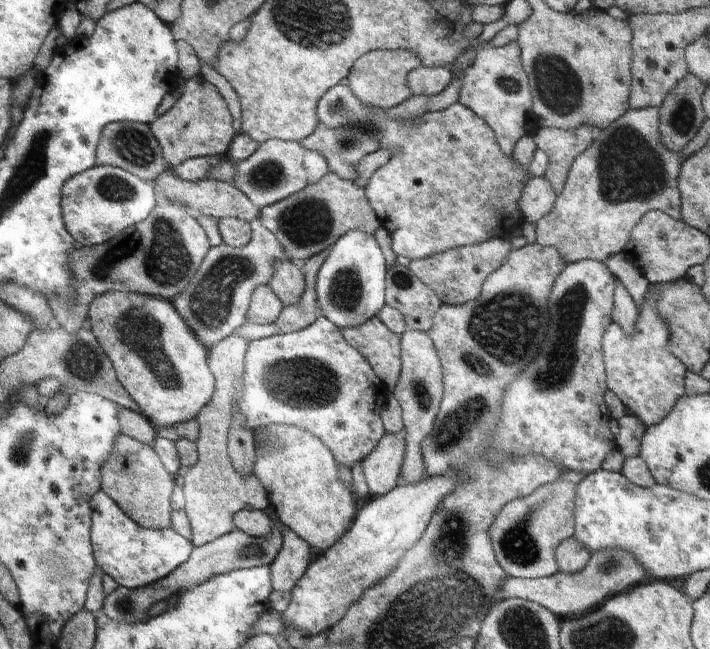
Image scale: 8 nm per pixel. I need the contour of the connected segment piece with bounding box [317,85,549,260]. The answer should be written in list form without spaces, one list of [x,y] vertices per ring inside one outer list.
[[[336,85],[328,89],[322,95],[322,98],[317,104],[317,115],[319,122],[323,122],[328,128],[337,129],[342,128],[344,125],[360,125],[361,127],[368,127],[368,122],[374,124],[374,129],[370,128],[370,131],[376,131],[379,139],[381,140],[381,148],[387,148],[391,150],[391,157],[389,161],[381,166],[378,170],[374,171],[374,174],[369,178],[368,182],[364,184],[365,193],[367,199],[370,201],[374,212],[379,216],[382,227],[391,234],[391,247],[397,256],[405,256],[406,258],[423,259],[427,256],[432,256],[436,253],[441,253],[442,251],[447,251],[448,249],[453,249],[454,247],[461,247],[464,245],[471,245],[474,243],[481,243],[485,240],[502,237],[510,240],[511,232],[514,228],[520,227],[524,224],[524,220],[520,214],[518,208],[518,202],[520,200],[520,195],[522,194],[522,189],[524,188],[525,182],[530,177],[542,177],[544,172],[546,172],[549,158],[548,155],[543,150],[538,150],[538,168],[527,168],[524,169],[515,161],[512,157],[506,157],[502,152],[500,145],[498,144],[495,132],[488,126],[485,120],[482,120],[475,112],[472,112],[467,106],[463,104],[454,103],[451,104],[447,109],[443,111],[434,111],[431,113],[424,113],[422,116],[417,117],[413,121],[395,121],[389,119],[385,112],[377,107],[372,107],[364,104],[361,100],[356,98],[356,95],[352,92],[349,86]]]

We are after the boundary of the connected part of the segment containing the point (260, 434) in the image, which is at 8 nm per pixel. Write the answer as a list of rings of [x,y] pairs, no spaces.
[[[272,423],[258,427],[255,434],[256,458],[253,474],[262,483],[271,502],[265,513],[271,521],[280,519],[284,526],[288,526],[305,540],[312,550],[318,549],[324,552],[329,549],[349,529],[357,514],[356,504],[352,501],[354,492],[352,469],[348,465],[336,462],[332,452],[318,437],[295,426]]]

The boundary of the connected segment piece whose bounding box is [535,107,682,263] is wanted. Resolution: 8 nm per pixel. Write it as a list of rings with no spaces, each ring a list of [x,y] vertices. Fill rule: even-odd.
[[[656,107],[627,110],[610,126],[596,131],[593,144],[574,159],[564,190],[556,197],[552,210],[535,224],[539,245],[556,248],[565,263],[584,259],[604,262],[608,256],[624,252],[632,229],[646,212],[659,210],[680,220],[681,196],[677,180],[682,158],[663,143],[659,118],[660,111]]]

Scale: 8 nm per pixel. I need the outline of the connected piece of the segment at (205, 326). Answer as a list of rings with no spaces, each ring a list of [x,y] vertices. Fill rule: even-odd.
[[[258,219],[248,223],[252,229],[249,243],[243,247],[231,247],[224,243],[211,247],[200,268],[197,268],[195,278],[172,299],[172,306],[208,350],[247,322],[245,314],[252,291],[258,285],[269,284],[276,261],[288,259],[278,239]]]

